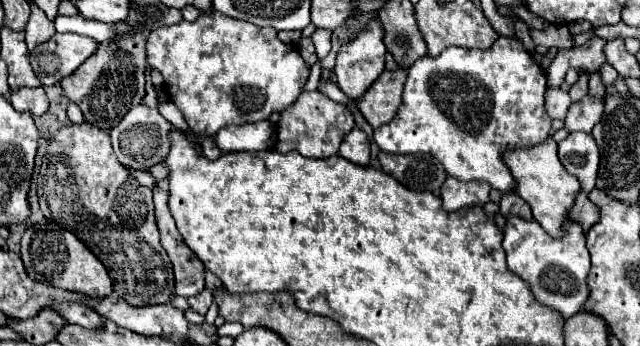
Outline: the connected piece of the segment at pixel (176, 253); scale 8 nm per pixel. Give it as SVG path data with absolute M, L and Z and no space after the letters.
M153 187L153 203L155 203L155 221L161 233L161 243L169 253L175 273L175 293L181 297L193 297L205 287L205 265L201 259L183 243L175 221L167 207L167 193L161 187Z

